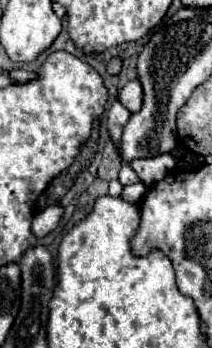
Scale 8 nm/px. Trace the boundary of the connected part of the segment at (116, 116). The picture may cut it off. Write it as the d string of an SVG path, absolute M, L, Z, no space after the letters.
M113 102L113 104L111 104L111 108L109 108L109 112L107 112L107 124L109 124L109 134L111 134L113 142L115 142L115 146L117 146L119 140L121 140L121 132L123 132L125 122L129 120L129 116L131 116L129 110L123 108L119 102Z

